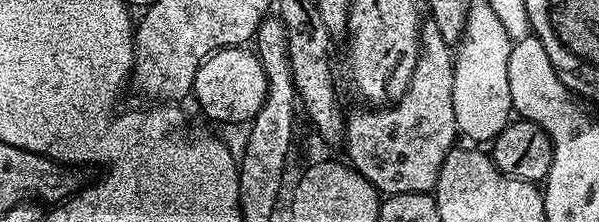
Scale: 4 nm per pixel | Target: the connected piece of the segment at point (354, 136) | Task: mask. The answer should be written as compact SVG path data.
M425 21L420 28L420 55L410 80L410 88L391 108L364 108L361 114L347 119L348 136L346 139L347 161L353 170L358 171L370 184L375 186L381 195L389 194L427 194L435 191L438 172L446 156L454 149L455 138L458 138L454 120L454 52L449 42L442 40L438 24Z

